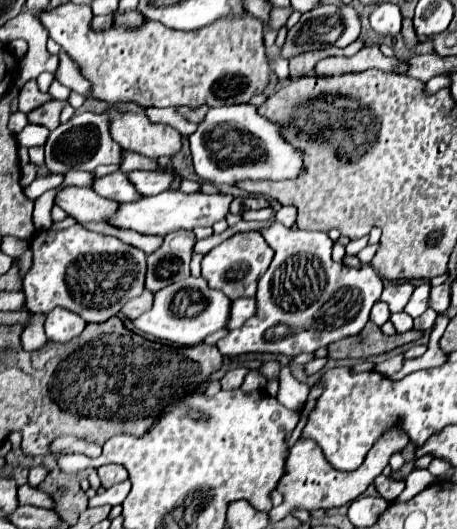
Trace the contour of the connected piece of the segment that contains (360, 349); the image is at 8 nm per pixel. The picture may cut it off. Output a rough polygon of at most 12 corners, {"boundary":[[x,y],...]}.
{"boundary":[[375,323],[329,345],[331,359],[363,359],[419,339],[419,331],[383,335]]}

